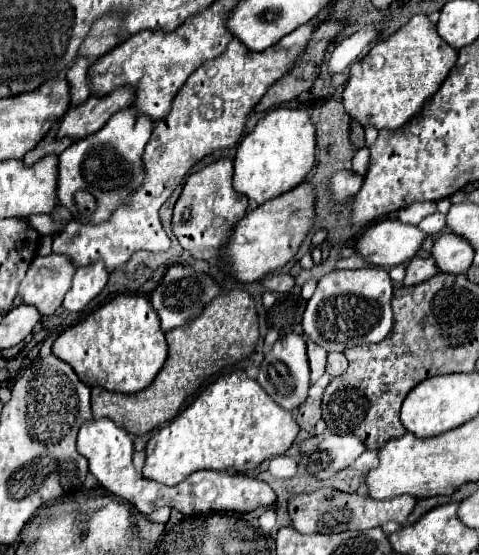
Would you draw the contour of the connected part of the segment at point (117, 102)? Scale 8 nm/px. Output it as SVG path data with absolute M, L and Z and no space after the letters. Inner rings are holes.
M113 90L109 98L87 98L81 106L69 108L69 112L61 120L59 138L69 136L73 140L81 140L97 130L117 112L133 102L133 90Z

